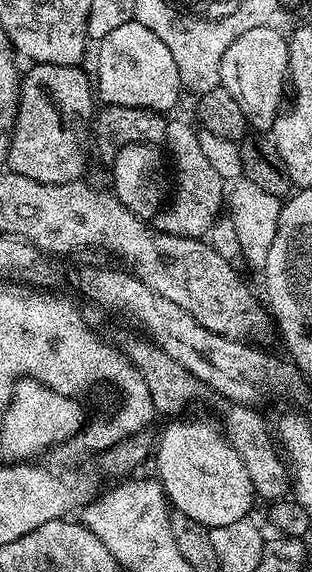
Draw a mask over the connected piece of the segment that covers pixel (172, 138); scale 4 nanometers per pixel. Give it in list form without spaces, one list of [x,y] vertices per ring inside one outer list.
[[[168,119],[164,143],[166,151],[168,147],[171,166],[172,163],[176,166],[176,179],[174,175],[174,190],[171,192],[170,202],[156,214],[154,226],[156,230],[170,233],[174,237],[204,239],[217,219],[221,218],[220,206],[223,208],[226,203],[226,180],[218,177],[218,172],[202,153],[202,145],[198,145],[196,132],[197,128],[191,127],[184,119]]]

